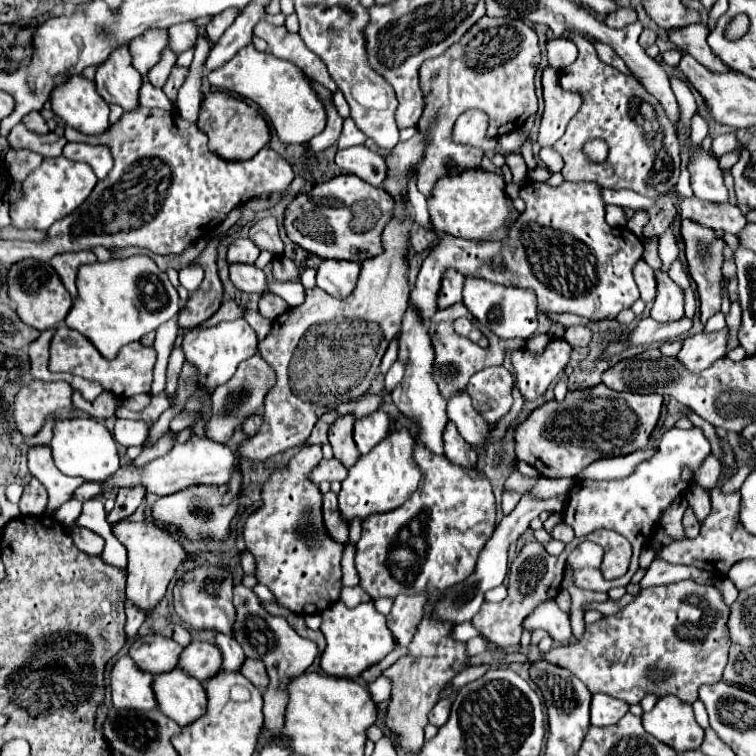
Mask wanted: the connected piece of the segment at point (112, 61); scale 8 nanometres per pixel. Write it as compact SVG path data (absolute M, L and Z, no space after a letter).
M128 46L112 50L108 60L96 68L96 88L108 104L120 104L124 110L138 108L140 86L142 76L132 66Z

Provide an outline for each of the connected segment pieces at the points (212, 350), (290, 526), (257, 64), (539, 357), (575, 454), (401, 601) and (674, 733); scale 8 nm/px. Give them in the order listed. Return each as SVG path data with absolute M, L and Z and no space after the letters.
M234 320L234 322L220 322L210 328L192 328L184 336L182 348L186 354L186 360L198 368L198 380L200 386L208 392L212 392L216 386L228 382L232 378L232 372L236 372L236 366L252 357L257 349L258 339L256 332L250 328L246 320Z
M318 444L304 446L298 456L290 460L286 468L276 468L262 490L262 508L256 510L244 526L244 540L248 550L256 558L256 578L260 584L266 584L278 602L286 606L290 612L296 614L318 614L324 612L330 604L334 604L340 596L340 558L342 558L342 544L334 544L330 536L326 536L326 528L322 524L322 494L316 484L308 480L310 470L322 460L322 450Z
M254 44L242 48L242 52L238 52L226 66L210 72L206 78L218 90L236 92L258 104L270 118L282 142L306 144L326 126L326 108L310 86L308 76L296 64L276 58L272 52L258 52Z
M552 338L542 354L532 354L526 348L512 350L512 366L516 372L516 386L524 400L542 396L552 382L570 364L572 346L562 338Z
M598 384L590 390L568 392L562 404L554 400L536 408L516 430L518 460L534 466L546 478L574 478L600 458L642 450L660 418L660 394L628 394Z
M418 592L414 596L400 594L394 600L392 612L388 614L388 624L394 636L398 636L398 648L404 648L412 642L416 626L422 620L422 610L428 602L428 592Z
M664 696L656 702L654 710L642 716L646 732L676 752L698 750L704 740L704 730L694 720L692 706L676 696Z

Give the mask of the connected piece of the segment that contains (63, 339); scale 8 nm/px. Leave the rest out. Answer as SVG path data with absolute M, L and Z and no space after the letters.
M60 324L52 344L50 344L50 372L68 372L68 374L78 374L86 380L108 384L102 386L108 392L116 394L118 398L130 398L136 394L148 394L150 386L152 386L152 372L154 372L154 362L156 362L156 350L154 346L144 346L142 342L130 342L126 344L126 348L122 348L122 352L118 354L118 358L114 360L106 360L96 348L94 344L90 344L90 340L86 340L86 336L82 336L80 332L66 328L66 324Z

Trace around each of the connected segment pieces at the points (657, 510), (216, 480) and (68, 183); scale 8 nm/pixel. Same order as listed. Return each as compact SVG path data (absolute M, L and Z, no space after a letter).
M673 427L668 430L656 454L636 466L636 470L622 478L622 480L582 480L568 492L568 502L562 512L562 520L576 532L576 536L586 536L598 528L616 530L618 534L626 536L634 548L630 568L624 576L616 580L604 580L600 568L572 568L572 580L578 588L594 590L594 592L608 592L614 586L628 586L632 574L638 570L638 556L640 550L650 542L652 534L660 526L662 512L680 496L686 494L690 482L682 480L682 470L690 468L696 472L700 464L710 456L710 444L700 428L694 427L690 430L682 430Z
M192 436L186 444L174 446L166 456L156 458L144 466L122 466L118 468L118 472L114 472L108 480L104 482L84 482L76 492L74 492L74 500L78 502L86 502L92 500L96 496L102 496L104 492L110 490L120 490L120 488L134 488L134 486L142 486L146 492L152 492L156 496L168 496L170 492L178 492L190 484L228 484L232 474L238 470L238 456L224 444L216 444L212 440L206 438L198 438Z
M44 158L44 162L28 174L22 182L22 198L10 208L10 218L14 228L38 228L48 230L56 220L62 220L70 212L74 212L92 192L98 178L94 176L88 164L58 158Z

